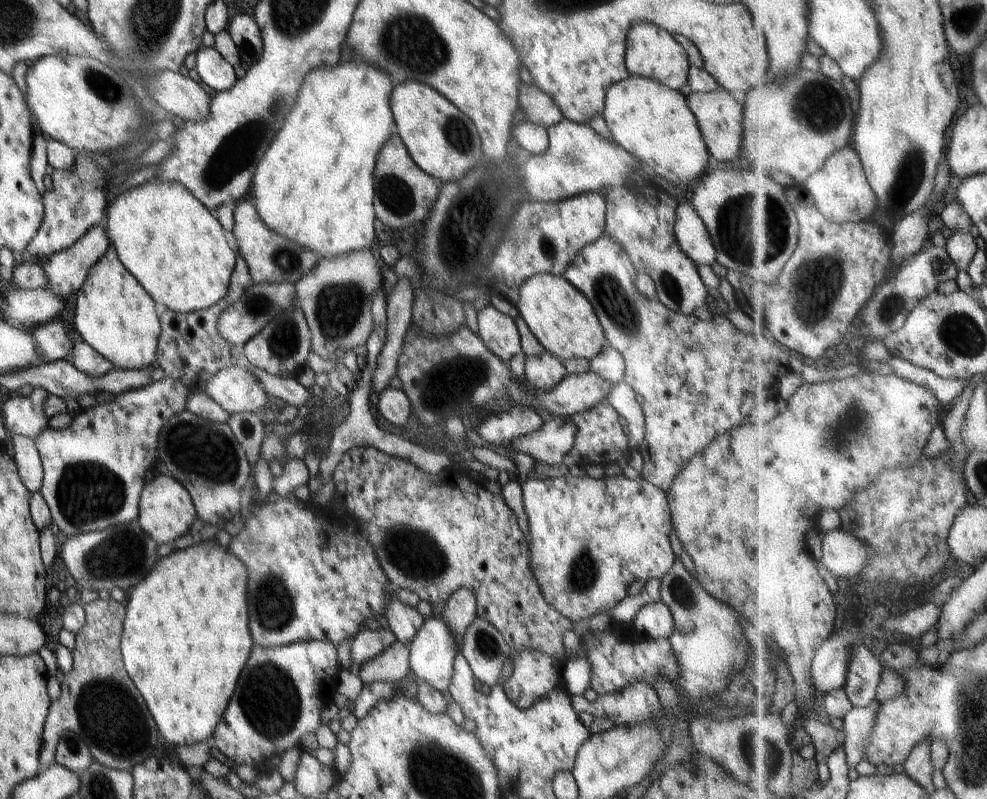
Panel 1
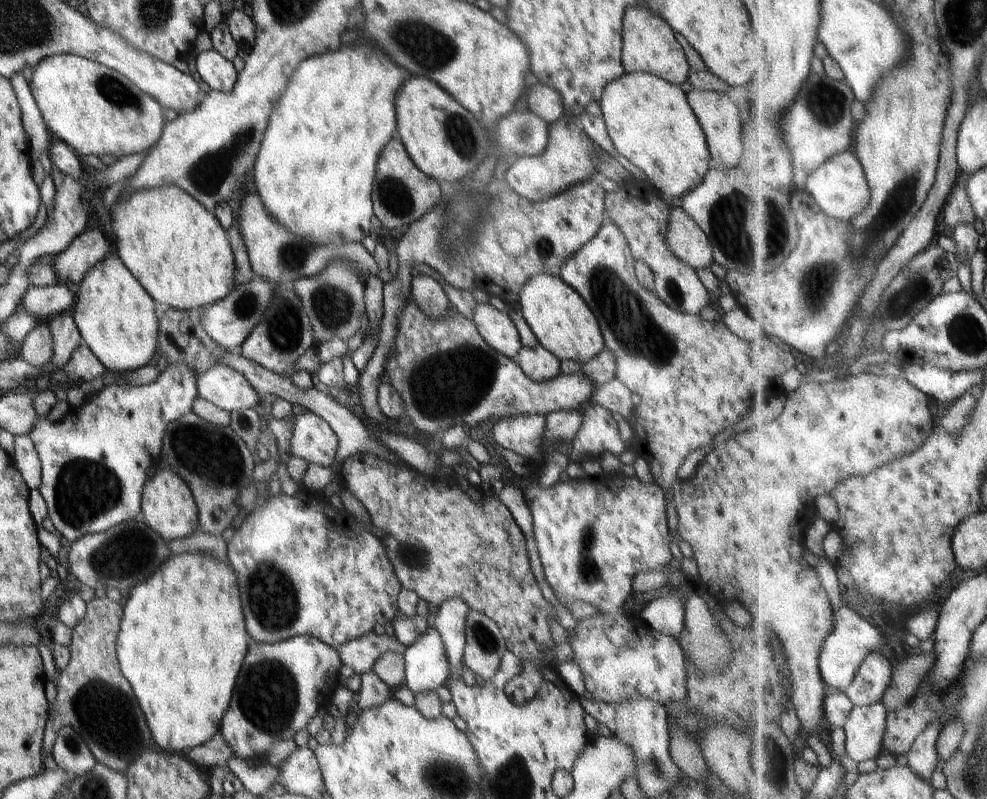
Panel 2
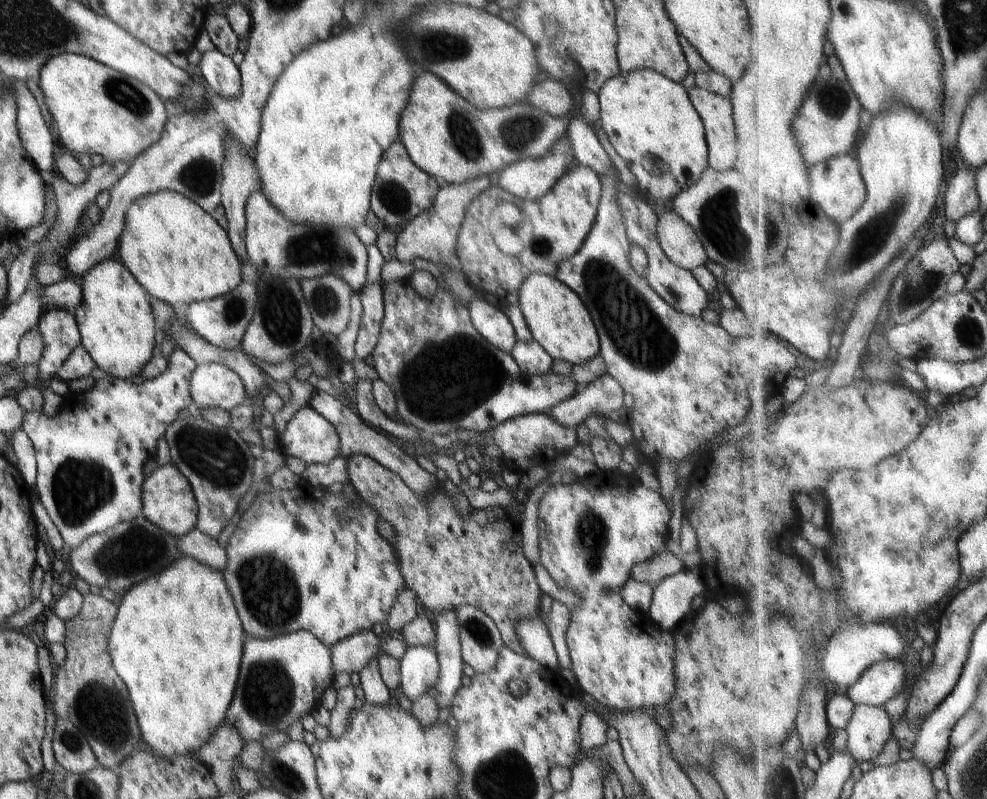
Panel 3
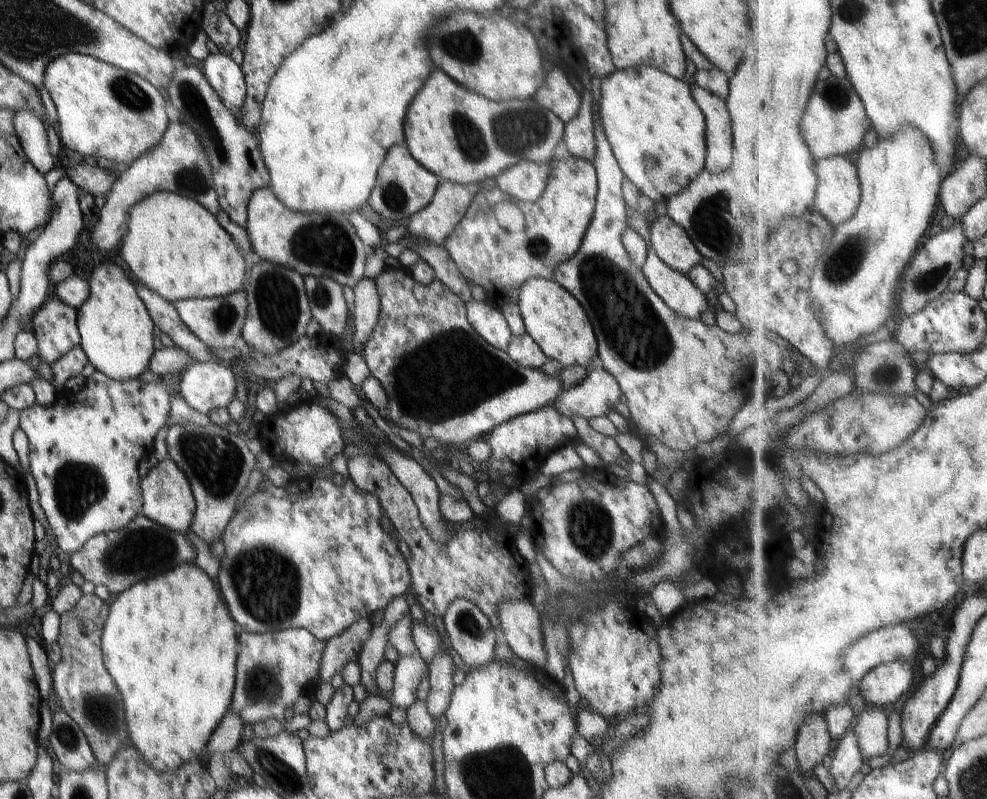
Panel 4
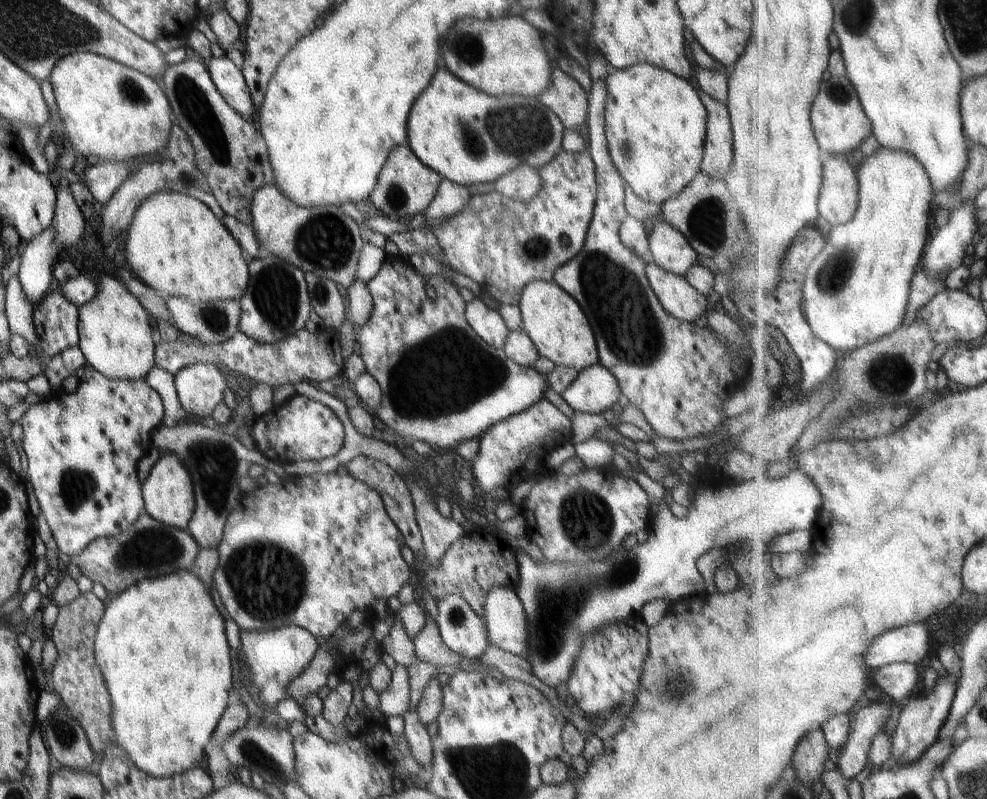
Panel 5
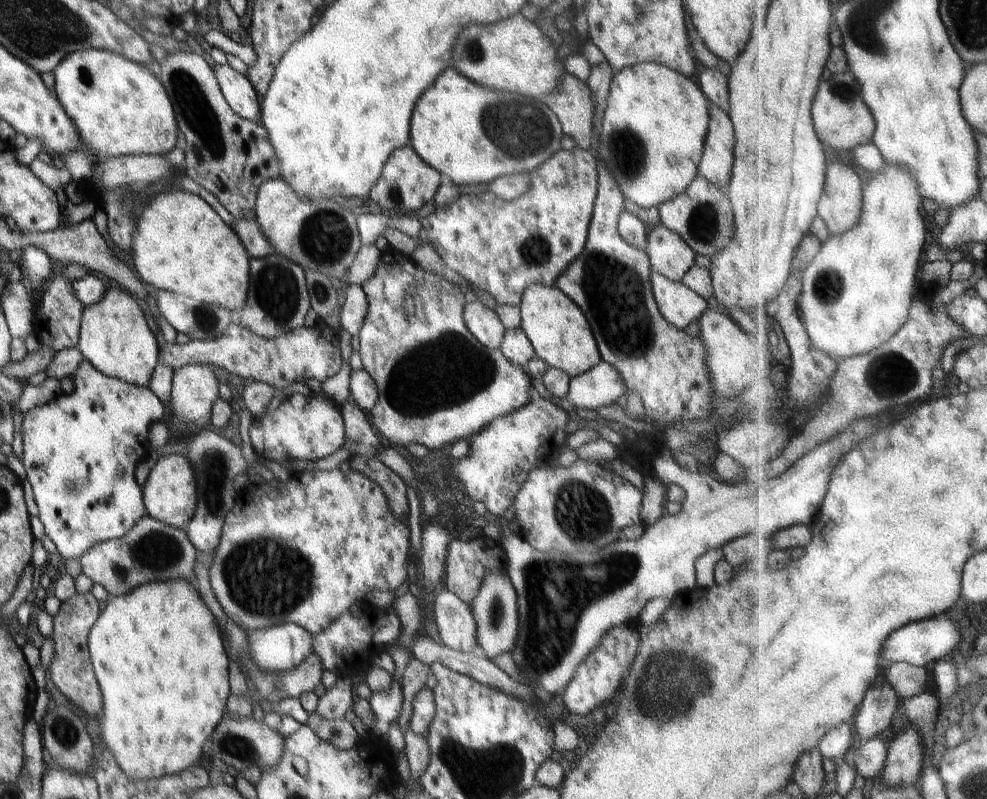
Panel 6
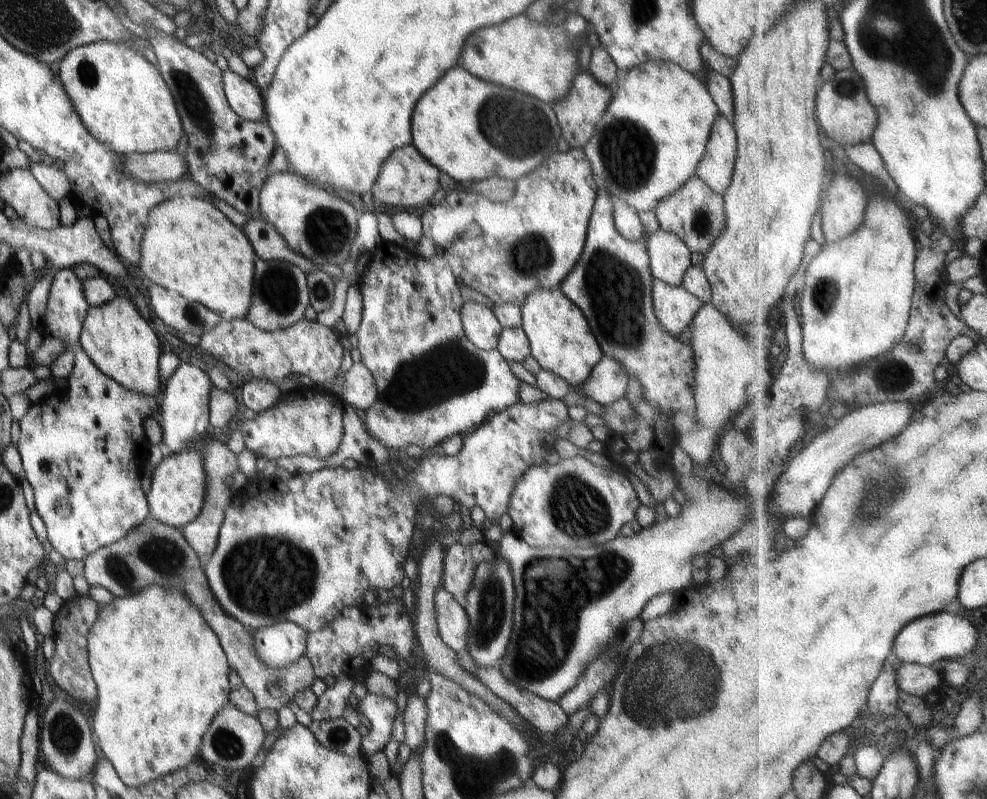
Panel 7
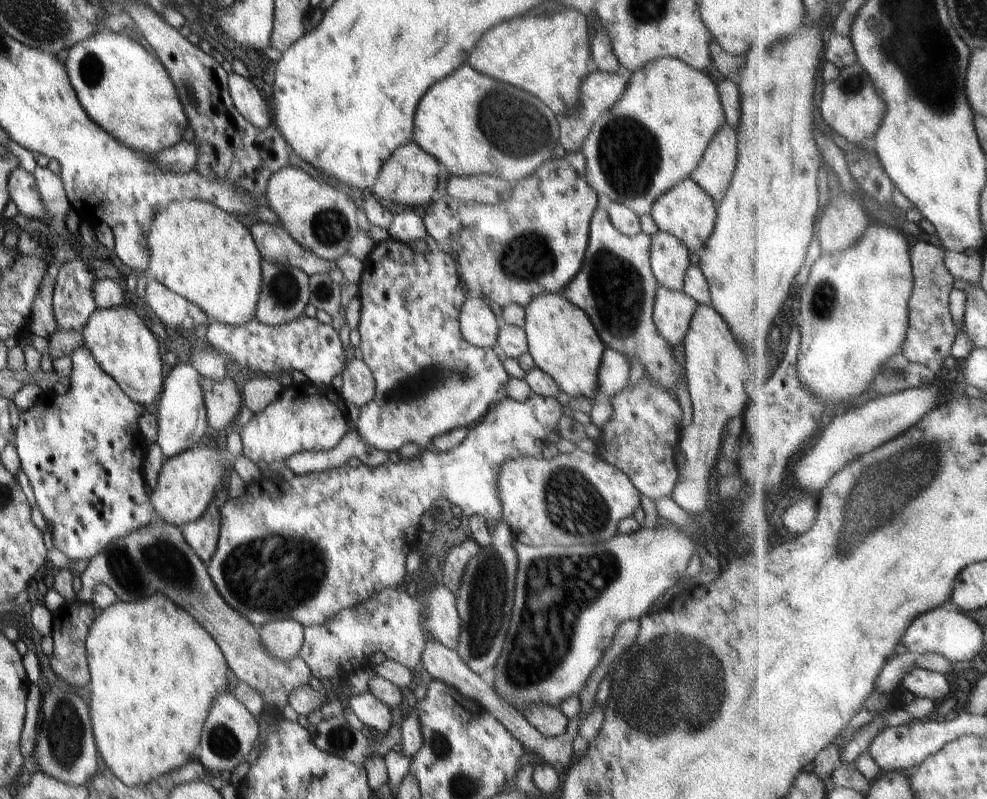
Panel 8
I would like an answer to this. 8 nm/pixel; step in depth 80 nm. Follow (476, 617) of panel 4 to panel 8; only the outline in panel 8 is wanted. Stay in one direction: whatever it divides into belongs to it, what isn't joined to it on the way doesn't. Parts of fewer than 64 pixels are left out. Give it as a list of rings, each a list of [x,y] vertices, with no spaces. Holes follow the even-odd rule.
[[[434,583],[426,594],[418,592],[416,596],[398,588],[386,588],[377,591],[376,597],[368,601],[340,610],[324,624],[304,627],[298,657],[304,660],[316,678],[327,681],[339,674],[359,671],[361,666],[367,665],[373,653],[378,652],[413,671],[423,657],[428,638],[434,638],[446,648],[456,651],[461,627],[456,597],[444,584]]]

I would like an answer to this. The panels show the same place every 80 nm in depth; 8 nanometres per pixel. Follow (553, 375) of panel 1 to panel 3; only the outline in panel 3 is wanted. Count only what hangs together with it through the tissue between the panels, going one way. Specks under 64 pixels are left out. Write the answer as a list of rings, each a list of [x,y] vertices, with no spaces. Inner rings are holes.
[[[534,339],[529,340],[528,342],[517,340],[510,356],[525,373],[531,375],[543,375],[552,371],[553,358]]]

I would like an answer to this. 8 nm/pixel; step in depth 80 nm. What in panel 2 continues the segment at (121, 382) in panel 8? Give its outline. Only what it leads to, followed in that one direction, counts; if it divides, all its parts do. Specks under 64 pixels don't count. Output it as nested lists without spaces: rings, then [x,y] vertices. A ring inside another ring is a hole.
[[[113,241],[110,242],[110,248],[112,250],[106,253],[106,256],[95,263],[90,270],[87,270],[84,278],[80,281],[78,292],[75,296],[74,316],[72,318],[86,346],[98,357],[98,360],[106,367],[106,370],[123,375],[125,372],[132,372],[154,362],[154,356],[157,351],[157,340],[160,337],[160,321],[158,314],[155,312],[155,300],[142,288],[142,285],[136,280],[136,277],[124,266],[123,261],[118,258],[117,253],[113,250]]]

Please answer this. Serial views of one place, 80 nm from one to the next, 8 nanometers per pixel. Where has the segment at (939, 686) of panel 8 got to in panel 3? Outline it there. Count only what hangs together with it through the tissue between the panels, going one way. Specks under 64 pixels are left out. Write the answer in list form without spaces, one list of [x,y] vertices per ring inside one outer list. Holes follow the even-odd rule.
[[[892,659],[873,664],[848,694],[857,705],[886,706],[904,682],[906,666]]]

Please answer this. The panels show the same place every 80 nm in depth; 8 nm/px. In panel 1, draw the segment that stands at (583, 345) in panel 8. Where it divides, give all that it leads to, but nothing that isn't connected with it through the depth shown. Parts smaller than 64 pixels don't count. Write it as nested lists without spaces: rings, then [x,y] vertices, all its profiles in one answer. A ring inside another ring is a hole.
[[[538,273],[527,278],[520,285],[519,299],[514,306],[545,350],[561,361],[590,360],[606,346],[605,334],[594,307],[564,277]]]

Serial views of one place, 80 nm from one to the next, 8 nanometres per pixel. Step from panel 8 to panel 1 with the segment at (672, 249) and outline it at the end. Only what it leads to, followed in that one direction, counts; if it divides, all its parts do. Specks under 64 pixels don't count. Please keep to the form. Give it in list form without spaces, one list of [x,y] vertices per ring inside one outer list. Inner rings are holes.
[[[688,199],[678,203],[675,211],[675,237],[680,248],[696,265],[710,267],[717,258],[712,239],[701,216]]]

